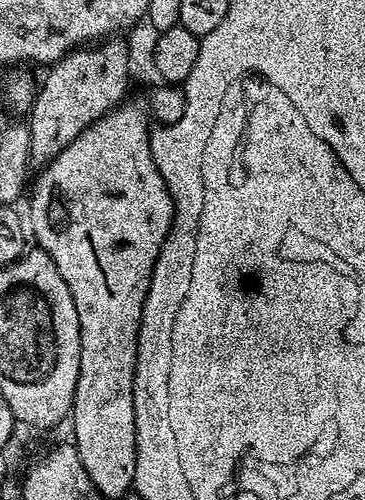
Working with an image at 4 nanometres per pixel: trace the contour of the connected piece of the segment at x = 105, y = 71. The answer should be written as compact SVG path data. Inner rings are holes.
M107 38L94 46L76 48L46 72L29 113L31 162L35 166L46 166L89 125L124 103L127 79L131 76L131 52L123 38Z

